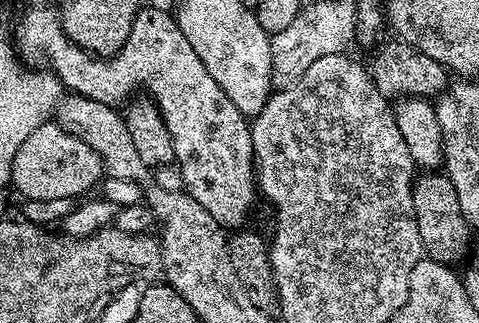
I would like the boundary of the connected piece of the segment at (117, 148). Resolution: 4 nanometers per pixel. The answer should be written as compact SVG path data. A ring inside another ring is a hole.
M68 93L56 107L54 119L66 133L80 138L90 149L96 151L103 163L103 170L109 176L143 184L147 175L150 175L150 168L144 164L142 157L138 157L138 149L134 149L130 129L126 129L126 121L117 108L107 107L102 101Z

